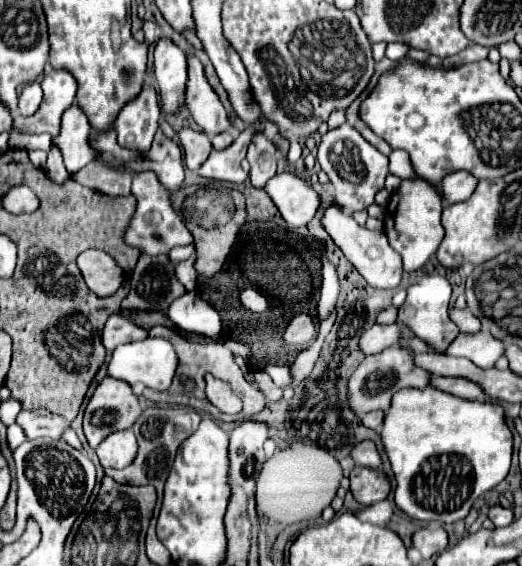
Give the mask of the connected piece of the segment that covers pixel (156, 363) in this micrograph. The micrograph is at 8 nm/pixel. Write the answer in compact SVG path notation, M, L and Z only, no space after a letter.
M147 337L143 341L133 341L133 343L119 345L111 355L107 371L109 371L111 377L127 381L134 393L141 396L145 388L159 389L159 391L169 389L171 379L173 379L175 369L177 369L177 363L179 361L177 361L175 349L167 339L163 339L163 337Z

